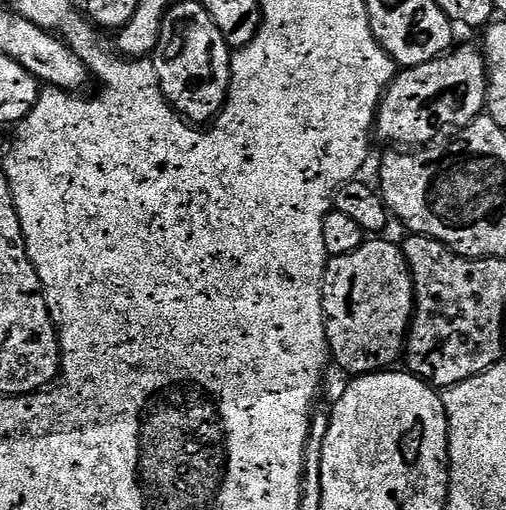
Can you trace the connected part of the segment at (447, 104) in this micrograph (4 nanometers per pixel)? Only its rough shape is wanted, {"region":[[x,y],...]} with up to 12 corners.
{"region":[[457,46],[403,68],[377,111],[377,138],[433,144],[483,114],[488,65]]}

